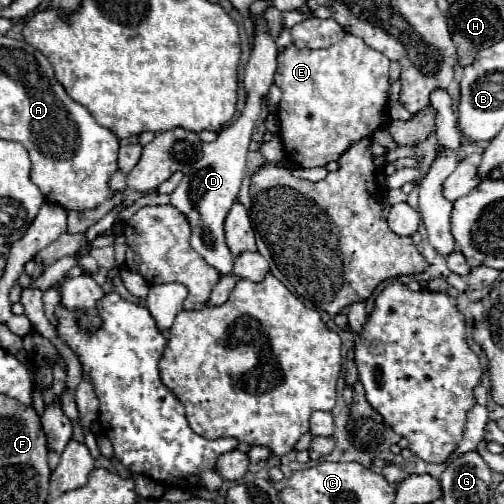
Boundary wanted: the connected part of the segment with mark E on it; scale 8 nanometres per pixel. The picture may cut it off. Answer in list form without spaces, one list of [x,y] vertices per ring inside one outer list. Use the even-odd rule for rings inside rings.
[[[349,33],[329,49],[297,49],[289,45],[279,53],[275,85],[283,97],[277,117],[287,159],[299,167],[325,167],[337,161],[353,141],[369,137],[375,129],[387,125],[387,75],[389,59]]]

